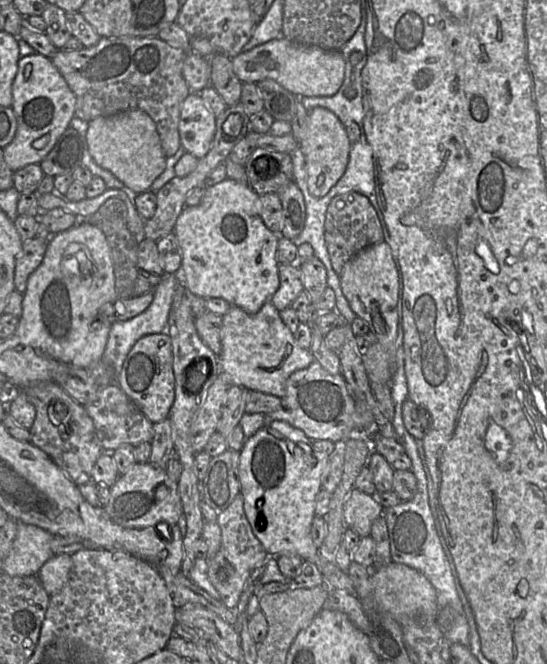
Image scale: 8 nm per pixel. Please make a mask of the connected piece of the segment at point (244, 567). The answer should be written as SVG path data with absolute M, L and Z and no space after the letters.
M239 493L233 502L218 513L217 523L221 529L221 545L216 555L208 561L208 576L219 592L221 601L229 608L237 606L240 595L251 572L268 561L269 555L255 536L244 512L244 497Z

